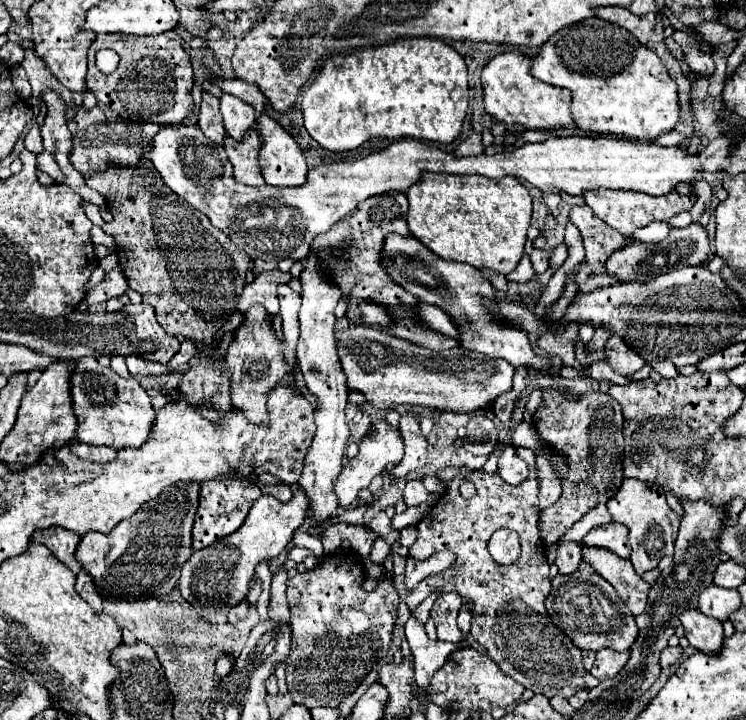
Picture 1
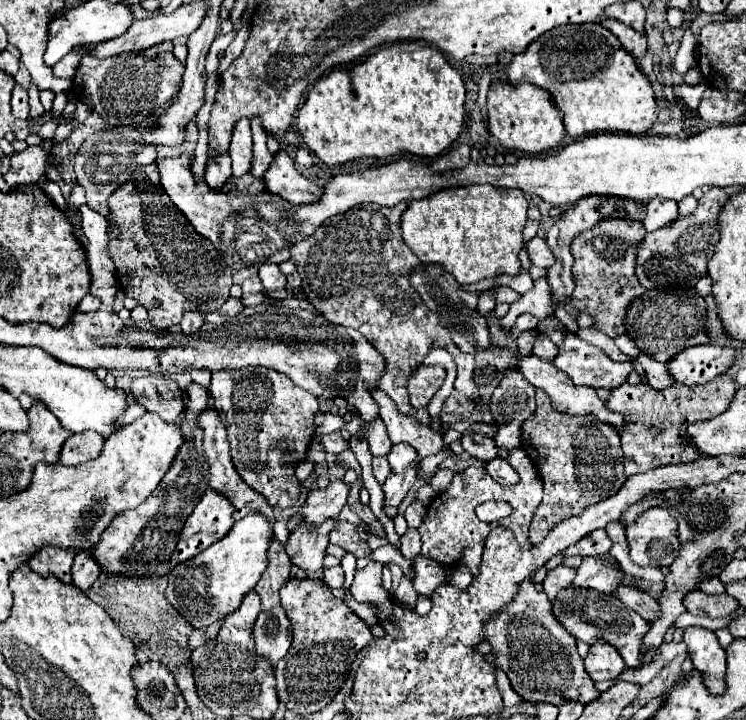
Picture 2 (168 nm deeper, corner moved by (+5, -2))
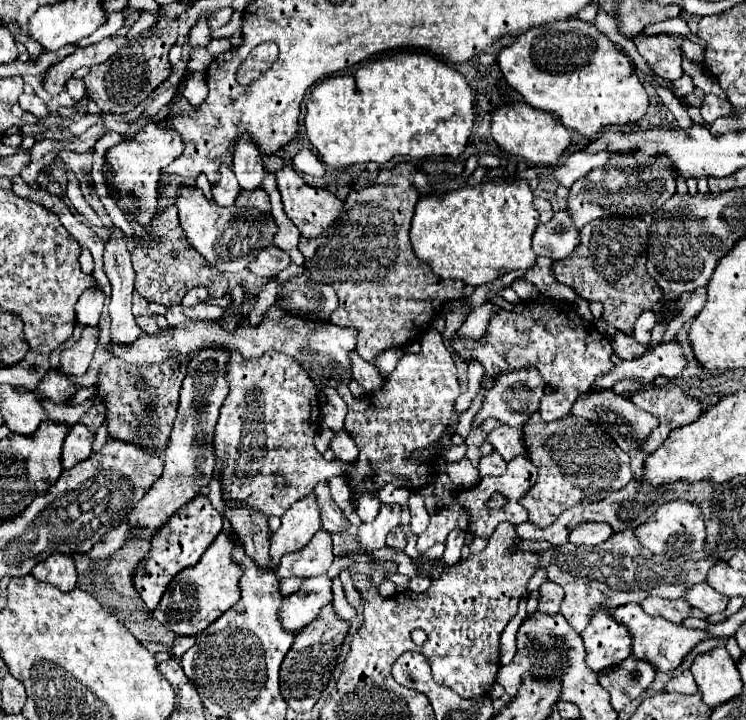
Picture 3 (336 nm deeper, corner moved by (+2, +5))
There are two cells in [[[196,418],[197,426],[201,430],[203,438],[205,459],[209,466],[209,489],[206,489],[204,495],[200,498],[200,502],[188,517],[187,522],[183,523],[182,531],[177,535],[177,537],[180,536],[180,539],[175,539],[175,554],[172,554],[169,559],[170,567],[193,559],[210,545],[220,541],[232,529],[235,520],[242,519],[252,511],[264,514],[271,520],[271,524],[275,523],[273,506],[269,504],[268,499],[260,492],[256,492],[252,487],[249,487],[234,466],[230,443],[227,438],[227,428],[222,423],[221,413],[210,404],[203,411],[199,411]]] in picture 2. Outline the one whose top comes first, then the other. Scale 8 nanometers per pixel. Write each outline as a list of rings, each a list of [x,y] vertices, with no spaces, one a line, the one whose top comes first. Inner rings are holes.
[[[211,404],[206,406],[203,411],[199,411],[196,416],[197,426],[201,430],[203,438],[203,450],[205,459],[209,466],[209,488],[214,491],[226,495],[226,498],[232,500],[232,505],[235,508],[233,518],[240,520],[245,515],[249,515],[252,511],[258,511],[264,514],[271,520],[271,524],[275,523],[273,515],[273,506],[269,504],[268,499],[261,495],[260,492],[254,491],[247,483],[240,477],[240,472],[237,471],[234,462],[232,461],[230,443],[227,438],[227,428],[222,423],[221,413],[214,408]]]
[[[211,488],[206,489],[204,495],[200,498],[200,502],[196,505],[190,517],[188,517],[187,522],[183,523],[183,529],[177,535],[177,537],[180,536],[180,539],[175,539],[175,554],[172,554],[172,557],[169,559],[170,567],[193,559],[193,557],[205,551],[210,545],[224,538],[235,523],[233,518],[234,511],[232,500],[226,498],[226,495],[222,495],[222,493]]]

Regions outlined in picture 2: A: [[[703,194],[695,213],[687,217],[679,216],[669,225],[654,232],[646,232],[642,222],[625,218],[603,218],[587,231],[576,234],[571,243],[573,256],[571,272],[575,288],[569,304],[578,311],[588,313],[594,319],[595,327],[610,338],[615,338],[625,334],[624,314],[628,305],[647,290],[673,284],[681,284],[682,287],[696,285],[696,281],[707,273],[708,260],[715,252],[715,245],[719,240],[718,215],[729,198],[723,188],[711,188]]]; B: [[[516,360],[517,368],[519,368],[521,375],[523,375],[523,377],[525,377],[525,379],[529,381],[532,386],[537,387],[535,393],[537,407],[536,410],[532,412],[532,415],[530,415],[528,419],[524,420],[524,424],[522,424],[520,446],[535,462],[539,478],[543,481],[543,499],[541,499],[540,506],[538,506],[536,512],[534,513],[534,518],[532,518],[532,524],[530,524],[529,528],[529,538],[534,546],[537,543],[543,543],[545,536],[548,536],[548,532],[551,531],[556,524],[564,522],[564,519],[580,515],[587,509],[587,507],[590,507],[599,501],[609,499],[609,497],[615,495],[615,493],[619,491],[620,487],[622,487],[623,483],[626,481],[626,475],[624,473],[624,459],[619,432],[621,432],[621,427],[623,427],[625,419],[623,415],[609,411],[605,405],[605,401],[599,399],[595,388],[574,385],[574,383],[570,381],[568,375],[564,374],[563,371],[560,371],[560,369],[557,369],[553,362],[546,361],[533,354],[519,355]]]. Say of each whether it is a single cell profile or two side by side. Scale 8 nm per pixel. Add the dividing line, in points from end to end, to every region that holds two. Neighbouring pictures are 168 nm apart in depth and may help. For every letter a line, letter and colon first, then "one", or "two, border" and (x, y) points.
A: two, border (647, 232), (635, 246), (634, 255), (635, 277), (647, 289)
B: two, border (537, 389), (539, 388), (560, 412), (590, 414), (611, 423), (618, 432)

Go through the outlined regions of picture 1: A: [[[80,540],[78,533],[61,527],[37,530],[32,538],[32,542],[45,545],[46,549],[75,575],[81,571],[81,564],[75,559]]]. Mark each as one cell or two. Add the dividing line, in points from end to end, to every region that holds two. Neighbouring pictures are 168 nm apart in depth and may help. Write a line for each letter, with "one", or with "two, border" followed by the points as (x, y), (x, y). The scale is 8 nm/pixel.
A: one

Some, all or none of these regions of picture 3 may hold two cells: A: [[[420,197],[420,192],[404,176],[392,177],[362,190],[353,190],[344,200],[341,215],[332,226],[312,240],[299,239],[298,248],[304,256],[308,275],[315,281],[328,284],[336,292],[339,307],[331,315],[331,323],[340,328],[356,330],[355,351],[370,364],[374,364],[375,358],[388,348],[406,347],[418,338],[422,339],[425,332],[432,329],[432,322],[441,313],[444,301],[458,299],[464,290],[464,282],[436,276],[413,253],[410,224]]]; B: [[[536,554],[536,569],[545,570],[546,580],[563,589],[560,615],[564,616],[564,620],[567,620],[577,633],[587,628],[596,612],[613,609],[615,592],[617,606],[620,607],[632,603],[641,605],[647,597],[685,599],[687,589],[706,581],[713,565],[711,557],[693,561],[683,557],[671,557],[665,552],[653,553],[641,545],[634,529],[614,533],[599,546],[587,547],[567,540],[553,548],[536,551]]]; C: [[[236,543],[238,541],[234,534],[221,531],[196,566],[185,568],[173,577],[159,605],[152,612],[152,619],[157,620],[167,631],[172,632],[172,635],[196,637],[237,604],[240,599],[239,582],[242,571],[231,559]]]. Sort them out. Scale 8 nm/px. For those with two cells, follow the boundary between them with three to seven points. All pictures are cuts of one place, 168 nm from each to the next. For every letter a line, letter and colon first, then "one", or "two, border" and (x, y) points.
A: one
B: one
C: one

